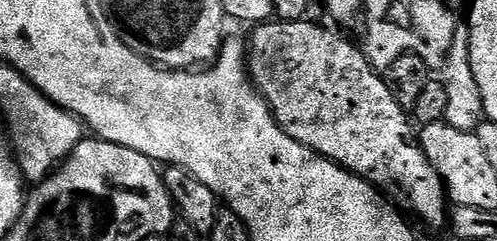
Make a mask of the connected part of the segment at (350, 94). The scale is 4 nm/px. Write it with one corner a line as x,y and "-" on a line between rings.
309,19
267,22
257,25
248,36
248,75
273,112
275,125
307,150
318,152
331,165
344,168
349,175
358,176
375,189
395,196
424,223
445,225
448,220
446,186
428,162
407,109
392,98
392,90
388,90
385,79
368,63
361,47
354,48
352,41
330,28
310,23

